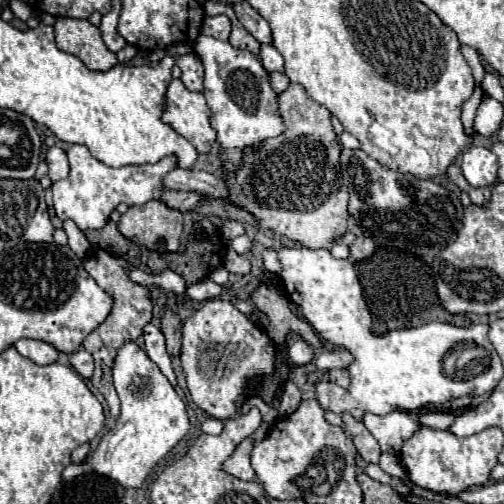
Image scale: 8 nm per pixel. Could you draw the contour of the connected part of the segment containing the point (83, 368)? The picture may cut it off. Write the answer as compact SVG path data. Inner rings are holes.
M81 348L81 350L73 352L71 358L69 358L69 362L75 368L75 372L79 376L83 376L83 378L89 378L93 374L93 358L91 358L91 354L87 350Z

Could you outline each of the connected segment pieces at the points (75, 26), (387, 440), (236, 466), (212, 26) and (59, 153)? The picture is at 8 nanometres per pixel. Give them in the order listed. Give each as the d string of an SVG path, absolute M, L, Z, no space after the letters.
M57 18L55 42L63 52L77 56L89 70L105 72L119 64L117 56L101 40L99 28L89 24L89 20Z
M393 412L387 416L365 414L363 424L373 434L373 438L381 444L381 450L389 454L399 454L403 442L409 440L413 432L419 428L419 424L407 412Z
M253 436L245 438L245 440L235 448L235 452L223 462L223 470L225 470L227 474L239 478L239 480L255 480L255 472L253 472L253 468L251 468L251 464L249 464L249 454L251 454L253 446L255 446L255 438L253 438Z
M225 14L207 16L207 18L203 20L201 32L207 34L207 36L213 36L213 38L217 38L217 40L227 40L227 38L229 38L229 32L231 32L231 20L229 20Z
M53 146L47 150L47 156L45 156L45 162L49 166L49 178L53 182L65 178L69 174L69 162L67 162L67 154L65 150Z

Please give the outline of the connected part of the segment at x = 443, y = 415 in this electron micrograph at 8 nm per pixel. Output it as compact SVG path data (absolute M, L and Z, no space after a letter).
M427 412L419 416L421 424L435 428L435 430L447 430L453 422L455 422L455 414L453 412Z

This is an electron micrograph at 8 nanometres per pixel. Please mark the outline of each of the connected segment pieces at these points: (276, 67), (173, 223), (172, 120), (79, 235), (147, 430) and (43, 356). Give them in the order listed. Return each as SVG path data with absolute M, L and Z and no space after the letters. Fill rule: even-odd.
M261 44L261 64L267 72L283 72L283 58L271 44Z
M151 200L143 206L131 206L127 214L121 216L117 228L133 244L137 242L153 252L177 252L183 216L163 202Z
M171 80L165 92L165 124L187 138L197 152L205 154L215 144L215 130L209 124L209 106L201 92L191 92L181 80Z
M65 220L63 222L63 230L67 232L67 238L69 238L69 248L85 262L87 260L87 256L93 252L93 248L91 248L91 244L87 242L87 238L85 238L85 234L75 226L75 222L71 222L71 220Z
M127 342L117 350L113 378L121 400L117 424L101 438L93 456L79 464L71 462L63 470L63 480L73 480L77 474L95 470L97 474L117 480L125 488L143 486L155 464L189 432L189 418L183 400L137 342Z
M19 340L13 344L17 348L17 352L29 360L33 360L35 364L39 366L45 366L45 364L53 364L57 362L59 358L59 350L53 348L51 344L47 342L41 342L41 340Z

